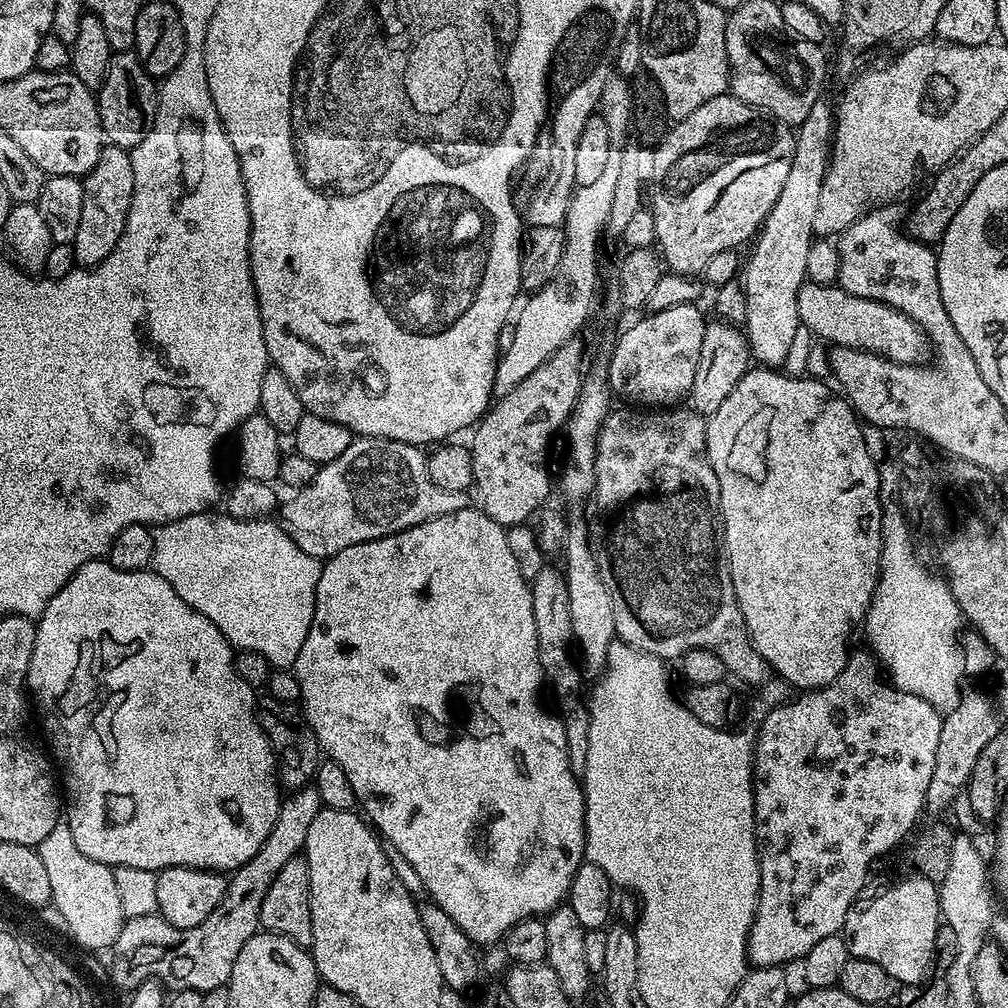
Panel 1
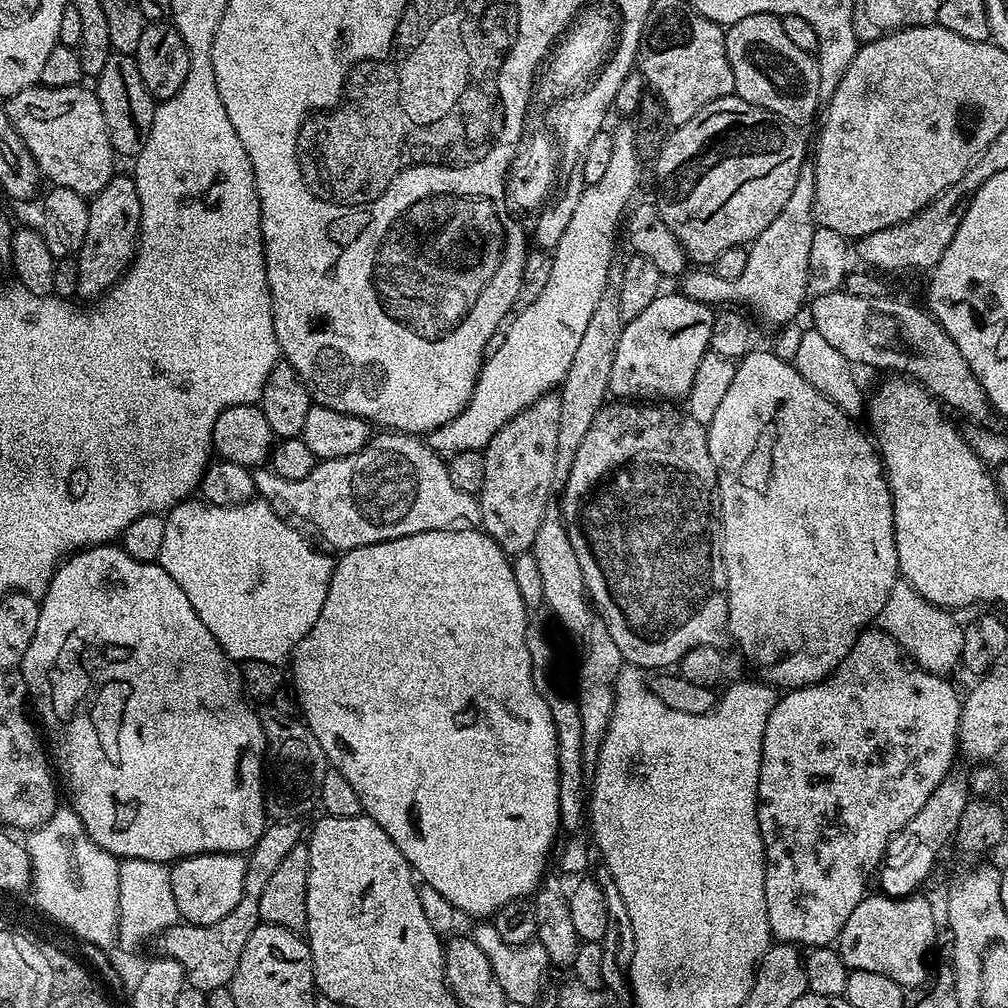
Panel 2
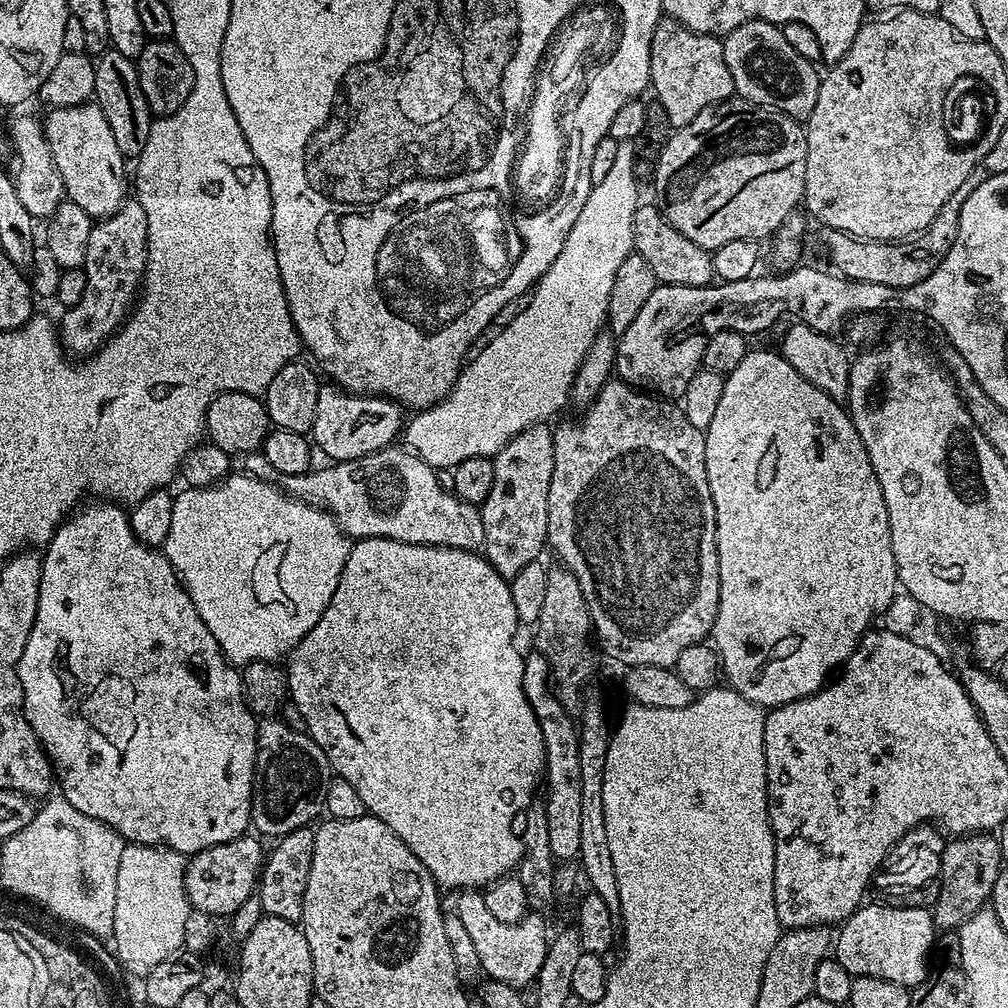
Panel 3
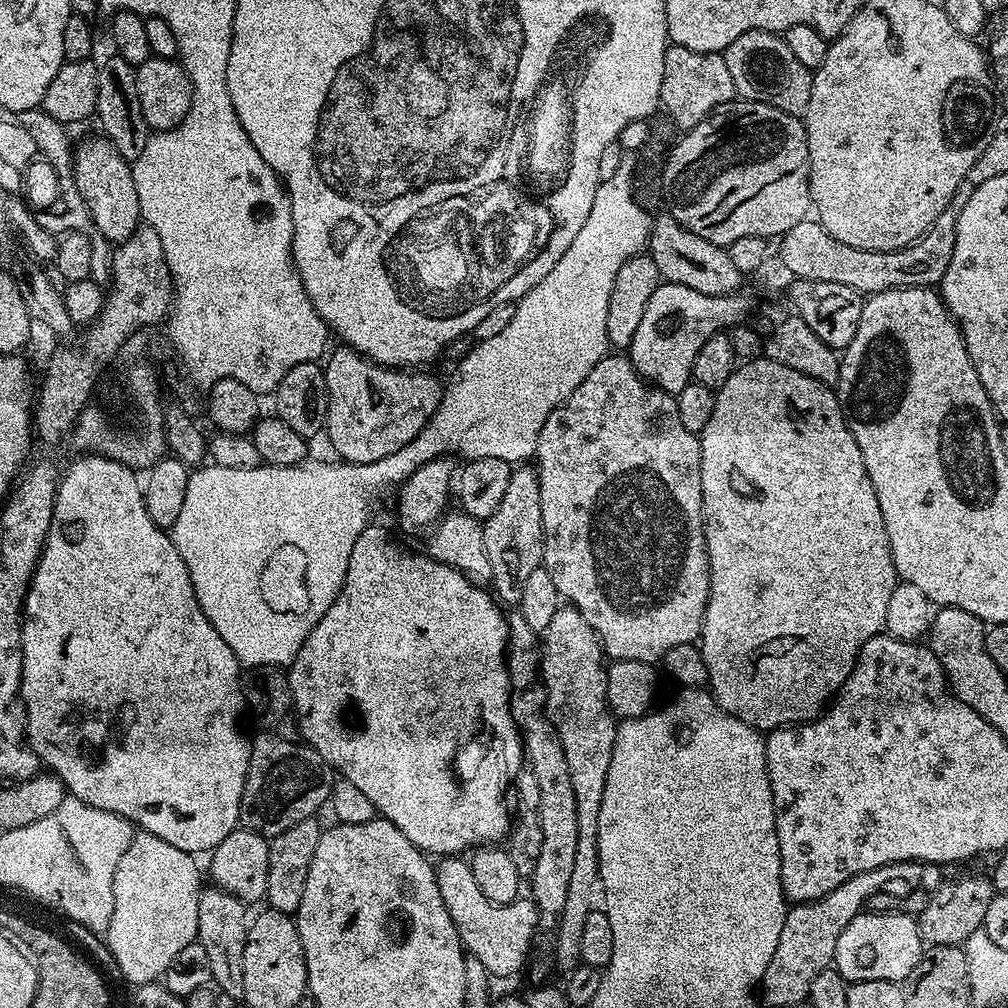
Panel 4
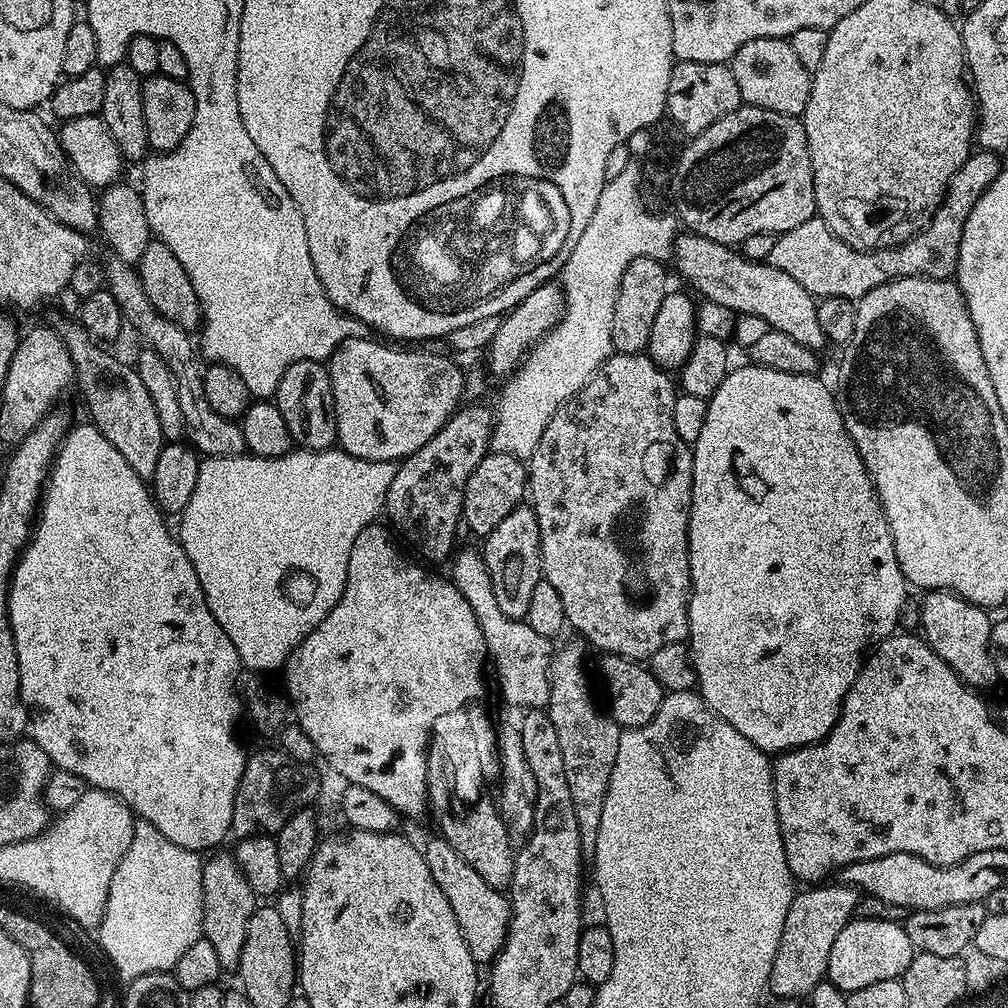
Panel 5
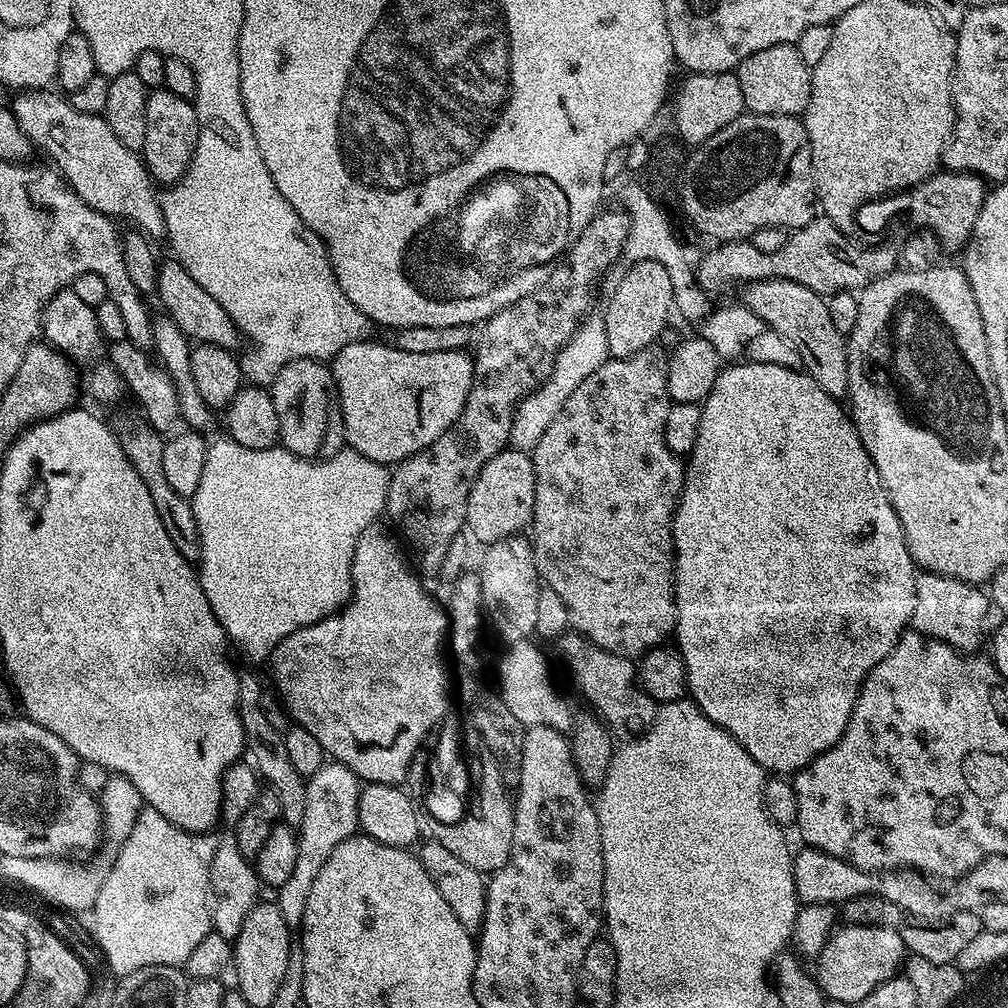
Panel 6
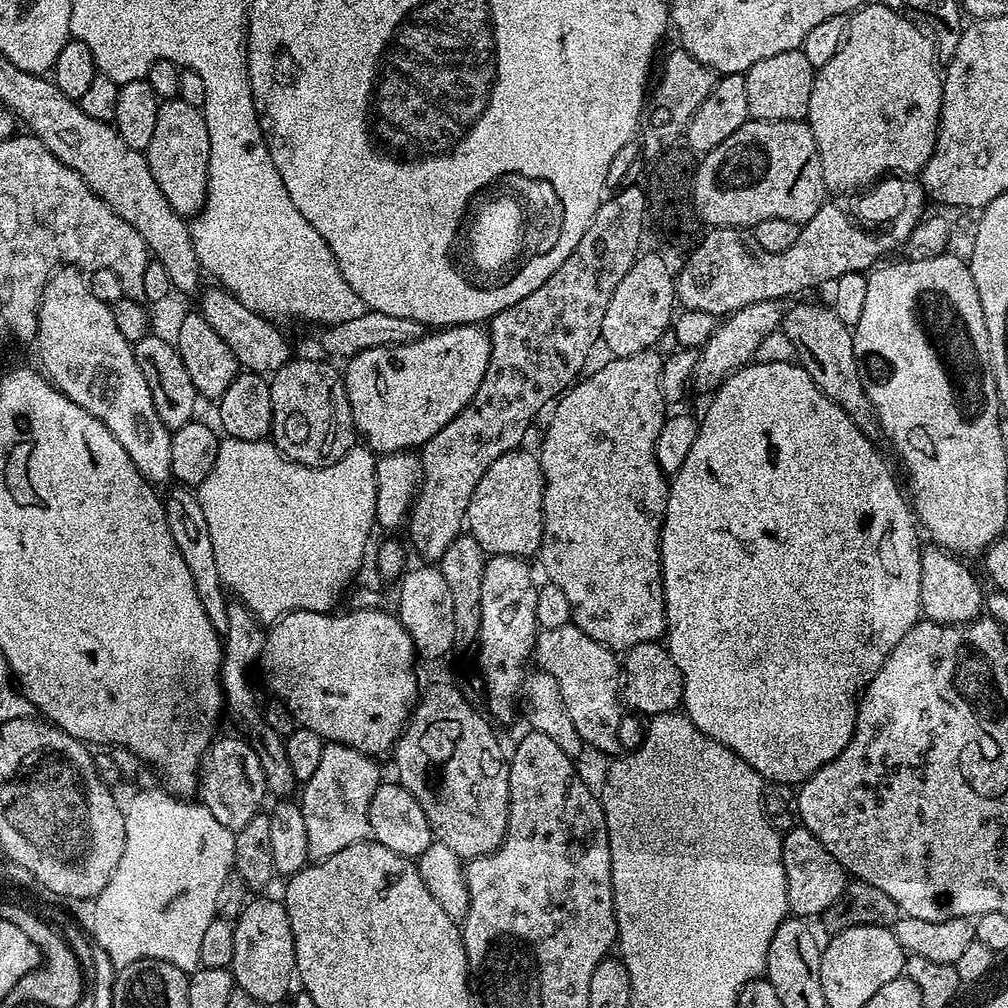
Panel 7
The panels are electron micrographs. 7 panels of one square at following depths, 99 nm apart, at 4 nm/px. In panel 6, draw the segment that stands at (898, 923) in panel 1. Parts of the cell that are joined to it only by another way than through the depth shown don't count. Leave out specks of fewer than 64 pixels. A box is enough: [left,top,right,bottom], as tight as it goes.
[814,926,905,1006]

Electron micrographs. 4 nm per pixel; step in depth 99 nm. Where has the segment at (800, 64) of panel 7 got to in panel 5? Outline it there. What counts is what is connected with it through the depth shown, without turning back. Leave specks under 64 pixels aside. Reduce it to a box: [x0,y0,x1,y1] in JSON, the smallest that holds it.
[730,34,812,117]

